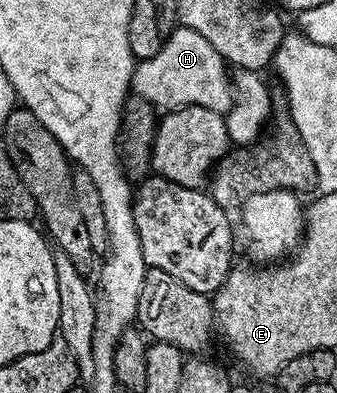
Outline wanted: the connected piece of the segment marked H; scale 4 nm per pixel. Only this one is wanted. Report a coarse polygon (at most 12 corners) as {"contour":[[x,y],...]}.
{"contour":[[175,28],[135,66],[135,92],[160,111],[227,114],[233,78],[198,31]]}

